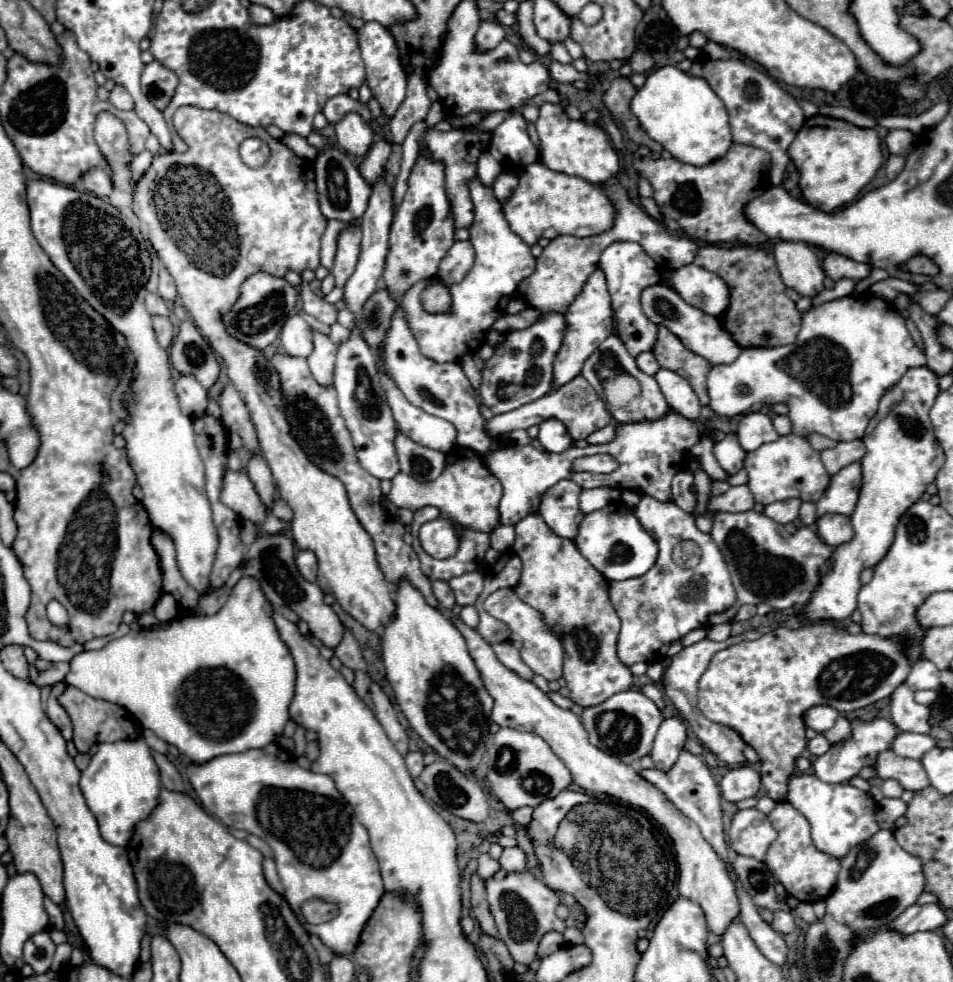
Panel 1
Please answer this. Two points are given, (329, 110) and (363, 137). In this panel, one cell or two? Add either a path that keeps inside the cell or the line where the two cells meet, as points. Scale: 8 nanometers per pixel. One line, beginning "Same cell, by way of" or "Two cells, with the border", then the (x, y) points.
Two cells, with the border (333, 127), (350, 112), (360, 113), (360, 116), (366, 122), (371, 123)

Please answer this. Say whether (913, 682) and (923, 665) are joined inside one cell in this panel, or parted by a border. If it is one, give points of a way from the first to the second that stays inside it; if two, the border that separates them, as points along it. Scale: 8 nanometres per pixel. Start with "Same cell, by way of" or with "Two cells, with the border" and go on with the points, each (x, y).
Same cell, by way of (918, 674)

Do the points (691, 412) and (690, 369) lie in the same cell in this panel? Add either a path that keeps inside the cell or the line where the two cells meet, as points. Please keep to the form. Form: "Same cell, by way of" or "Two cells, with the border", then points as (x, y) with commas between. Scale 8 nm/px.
Two cells, with the border (661, 367), (676, 372), (676, 374), (685, 378), (694, 389), (703, 408)

